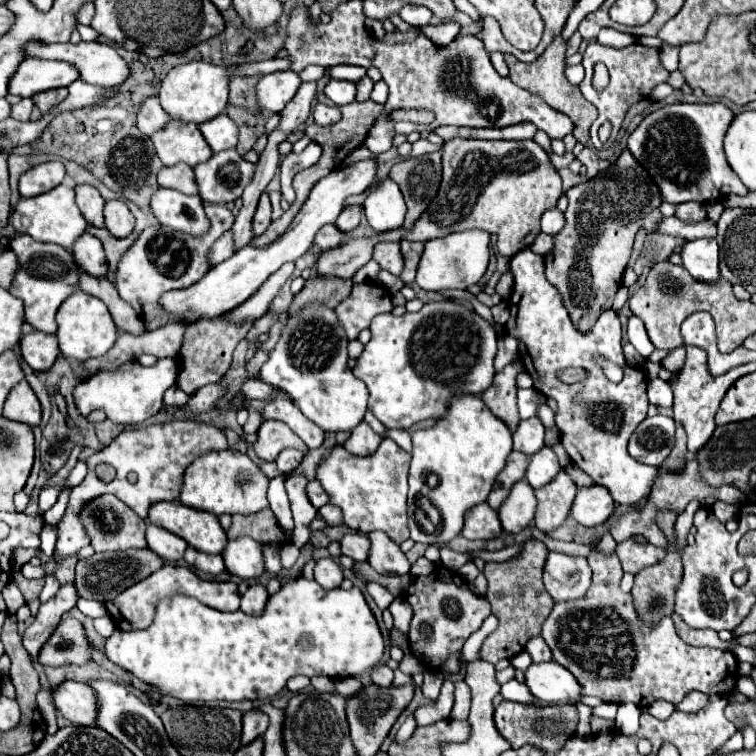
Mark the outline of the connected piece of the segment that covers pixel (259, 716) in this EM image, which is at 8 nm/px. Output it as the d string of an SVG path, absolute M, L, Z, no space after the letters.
M261 709L247 711L243 715L243 743L251 743L259 735L263 735L265 729L267 729L267 725L269 725L267 713L263 713Z

